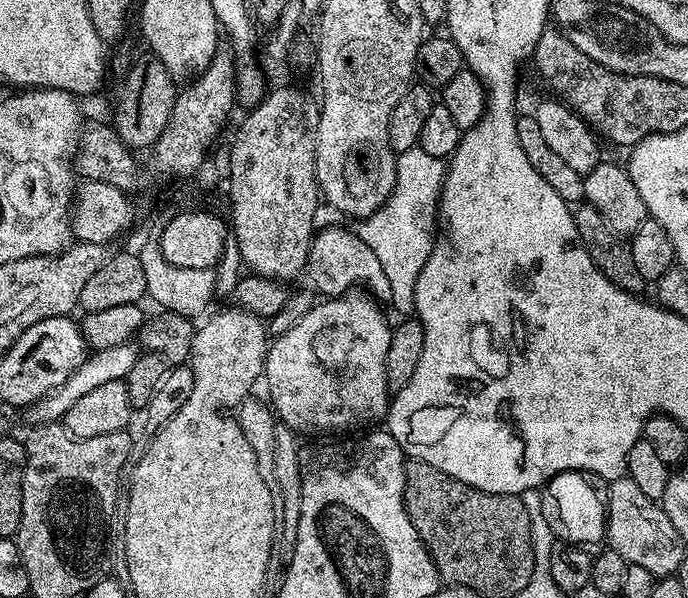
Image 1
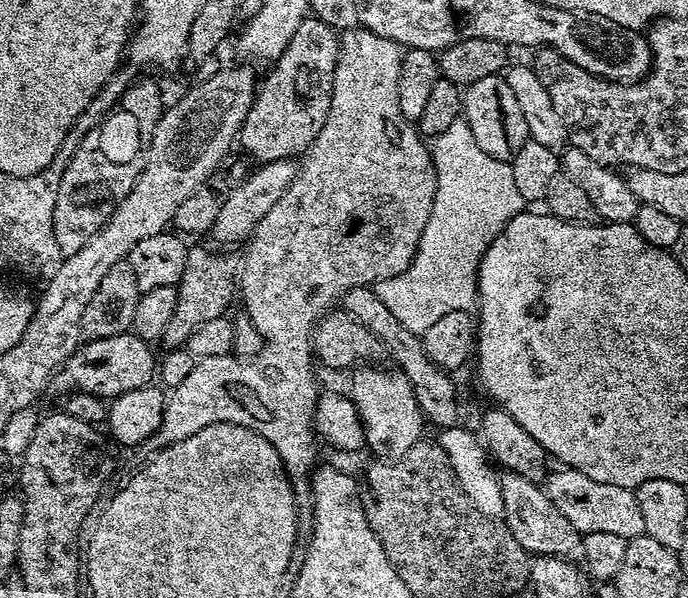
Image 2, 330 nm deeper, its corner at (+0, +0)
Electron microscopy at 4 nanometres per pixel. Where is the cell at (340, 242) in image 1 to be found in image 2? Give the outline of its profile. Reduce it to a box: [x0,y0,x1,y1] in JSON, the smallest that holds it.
[350,366,426,460]

